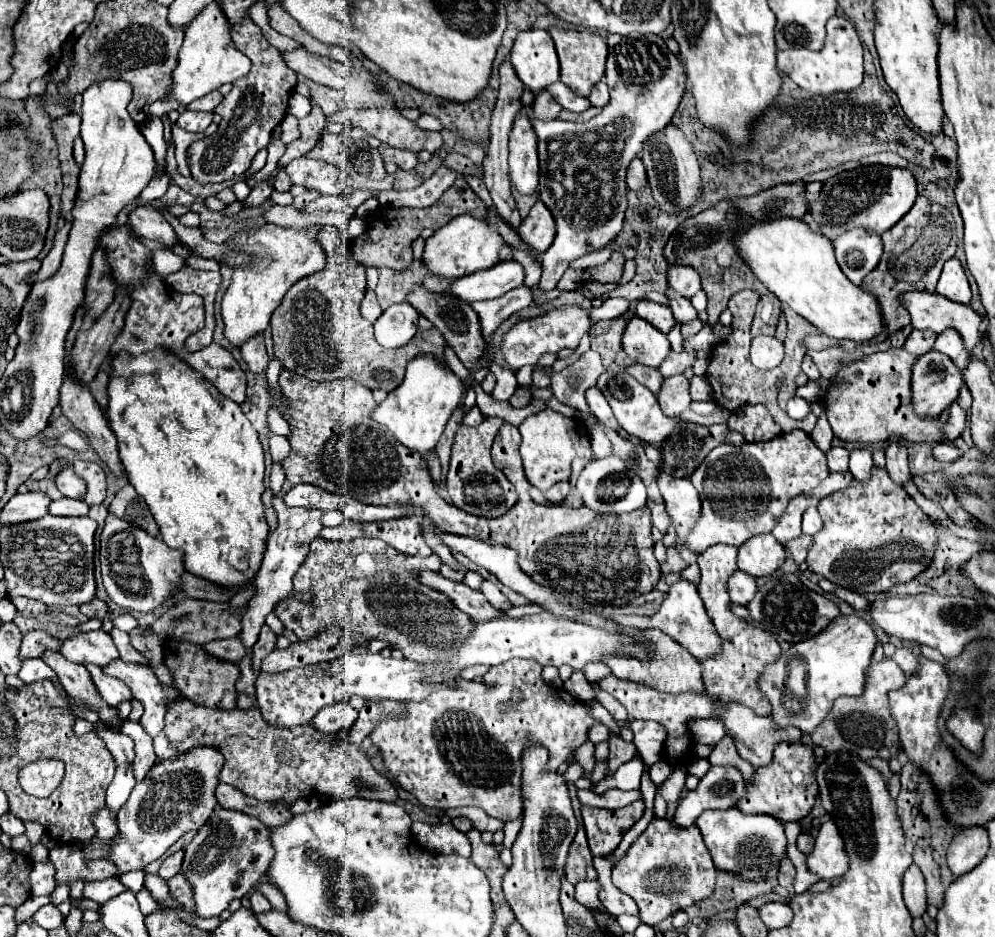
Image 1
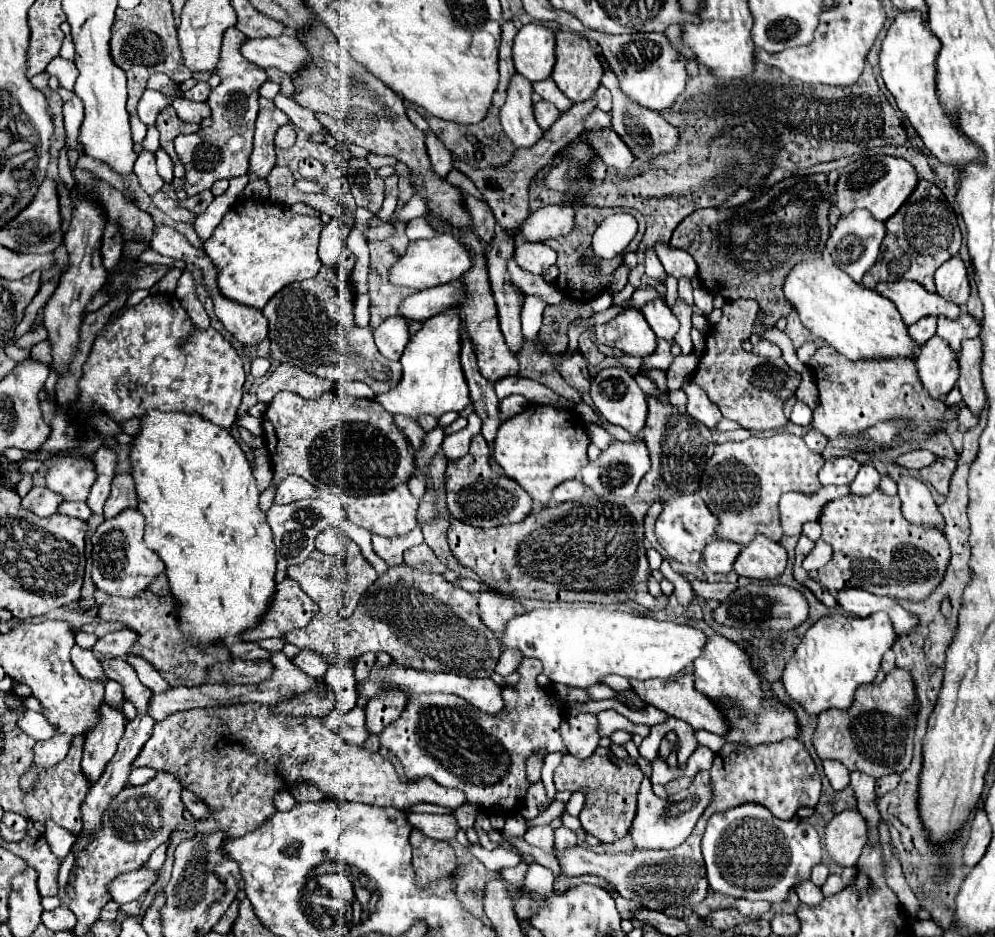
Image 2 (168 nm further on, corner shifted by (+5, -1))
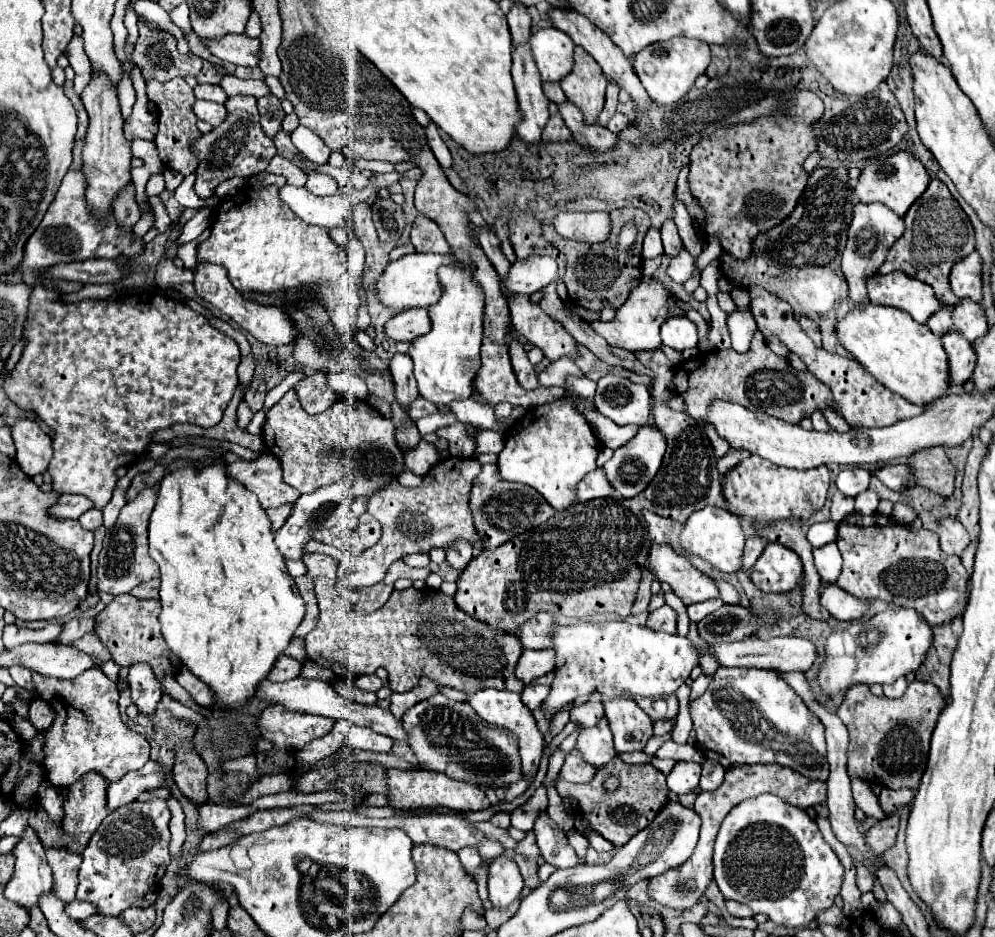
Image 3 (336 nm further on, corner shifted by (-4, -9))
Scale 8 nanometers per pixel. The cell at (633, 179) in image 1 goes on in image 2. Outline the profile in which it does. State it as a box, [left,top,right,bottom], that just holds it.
[590,128,634,172]

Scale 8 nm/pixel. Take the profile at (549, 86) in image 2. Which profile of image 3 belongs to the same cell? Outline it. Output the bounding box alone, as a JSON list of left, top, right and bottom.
[543,82,567,104]

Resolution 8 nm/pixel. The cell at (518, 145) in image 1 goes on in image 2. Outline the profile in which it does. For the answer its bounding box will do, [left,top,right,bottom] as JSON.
[500,74,542,150]

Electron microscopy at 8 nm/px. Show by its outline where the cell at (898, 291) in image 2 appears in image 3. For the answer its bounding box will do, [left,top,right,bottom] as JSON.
[867,270,941,324]

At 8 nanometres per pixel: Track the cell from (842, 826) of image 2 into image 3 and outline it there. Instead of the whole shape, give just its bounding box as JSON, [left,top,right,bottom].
[867,812,901,856]

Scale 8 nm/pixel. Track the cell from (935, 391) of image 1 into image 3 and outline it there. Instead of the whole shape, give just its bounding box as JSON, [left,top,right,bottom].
[943,330,975,386]

